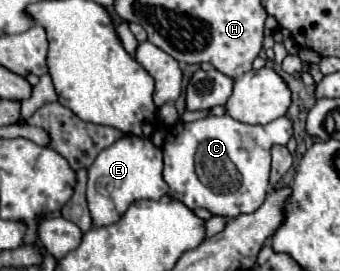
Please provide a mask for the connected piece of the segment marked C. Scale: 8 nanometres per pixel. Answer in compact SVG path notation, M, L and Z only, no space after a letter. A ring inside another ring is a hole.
M230 115L182 123L178 121L168 129L162 151L164 151L164 171L162 177L168 183L168 195L182 201L190 209L206 207L214 215L238 217L242 213L256 211L270 188L270 149L274 143L288 143L292 137L292 121L280 117L268 125L246 125ZM242 137L254 137L256 147L244 149Z

